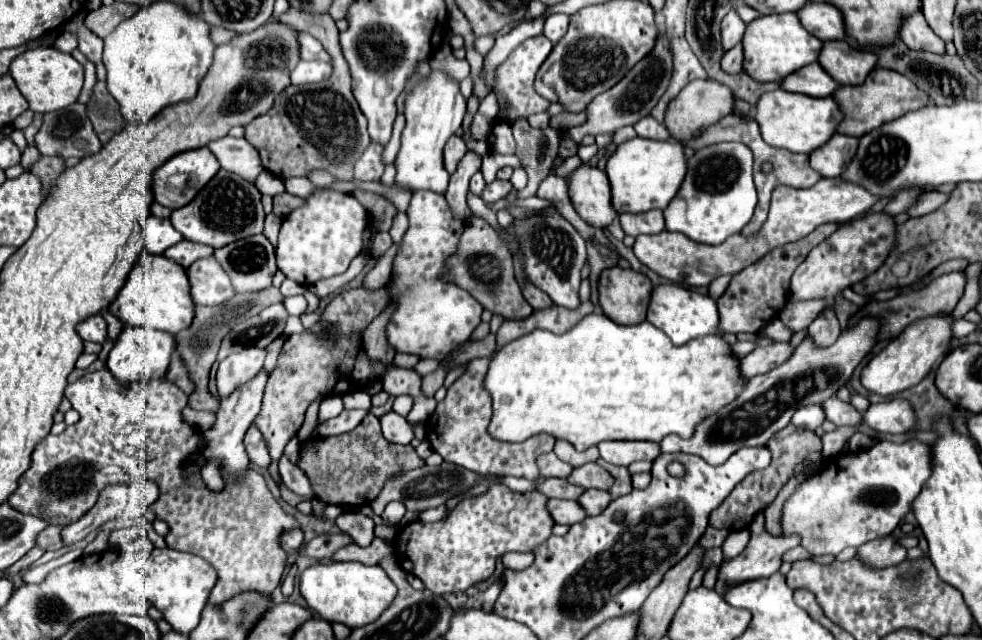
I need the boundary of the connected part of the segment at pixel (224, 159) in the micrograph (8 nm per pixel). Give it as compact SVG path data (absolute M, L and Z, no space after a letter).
M224 136L220 140L212 140L208 148L214 152L218 158L220 166L228 172L236 172L248 182L256 182L258 174L264 170L260 164L260 156L252 144L248 144L246 138L234 138L234 136Z

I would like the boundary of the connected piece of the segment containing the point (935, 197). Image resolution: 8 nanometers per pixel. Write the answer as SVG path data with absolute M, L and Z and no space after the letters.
M928 192L920 198L920 202L916 206L912 206L908 210L910 216L924 216L928 212L934 212L936 208L940 208L944 202L948 200L948 194L942 194L942 192Z

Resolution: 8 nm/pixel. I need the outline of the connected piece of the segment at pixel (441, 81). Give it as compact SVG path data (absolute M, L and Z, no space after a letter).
M434 70L428 78L422 78L422 82L406 98L406 128L402 132L400 152L394 160L396 186L410 192L432 190L436 194L446 194L450 174L442 162L442 148L462 126L464 112L466 100L460 94L458 82L452 82L444 72L438 70Z

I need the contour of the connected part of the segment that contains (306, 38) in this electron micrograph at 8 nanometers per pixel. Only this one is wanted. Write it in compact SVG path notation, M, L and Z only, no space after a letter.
M298 32L298 42L300 42L300 56L302 60L324 60L324 62L332 62L328 52L324 50L324 46L310 34L306 32Z

